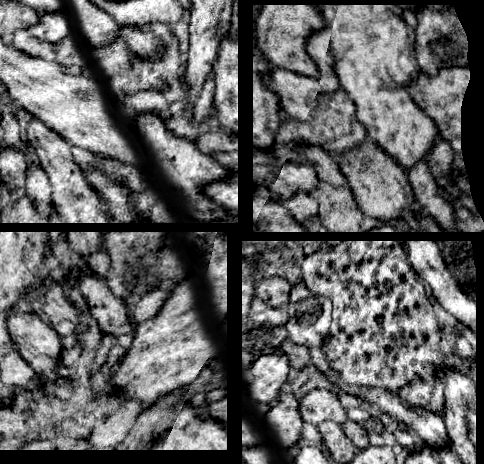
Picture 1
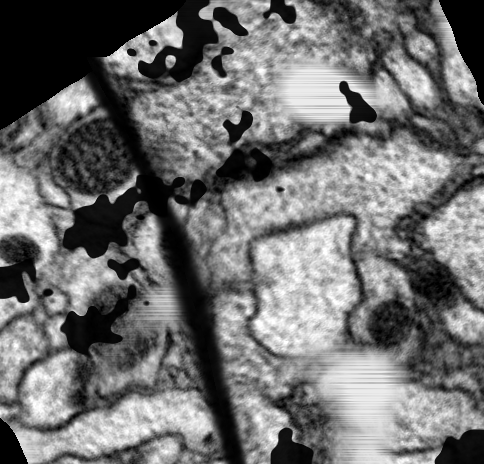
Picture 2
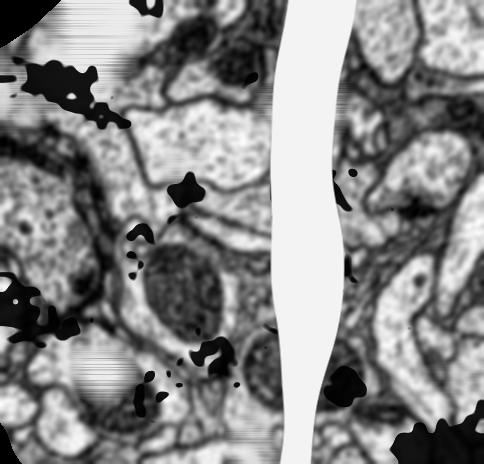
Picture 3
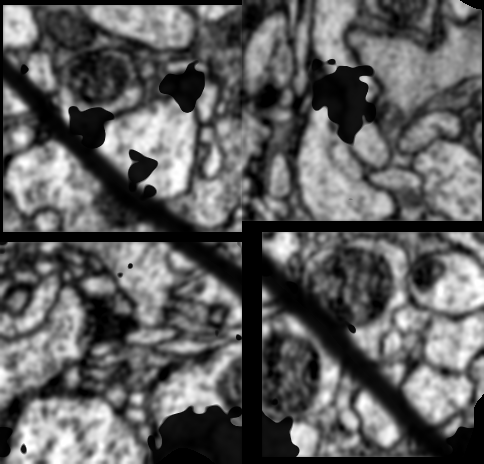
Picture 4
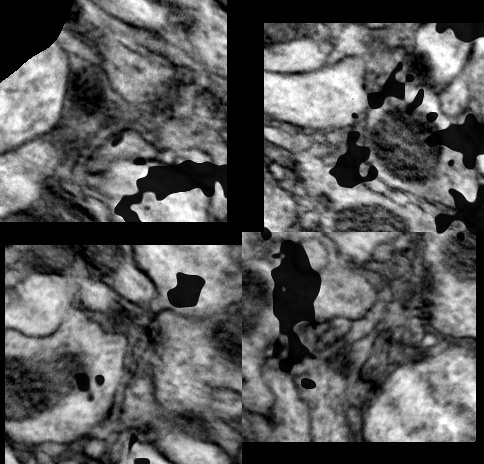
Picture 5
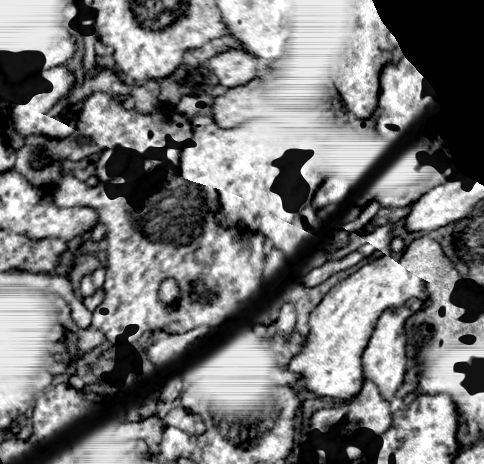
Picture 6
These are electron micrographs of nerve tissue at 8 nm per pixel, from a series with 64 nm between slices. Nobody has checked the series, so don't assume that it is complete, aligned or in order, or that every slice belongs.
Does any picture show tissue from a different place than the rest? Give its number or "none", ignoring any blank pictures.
1

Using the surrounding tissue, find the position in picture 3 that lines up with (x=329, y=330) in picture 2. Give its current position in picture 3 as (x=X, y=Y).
(x=237, y=126)

